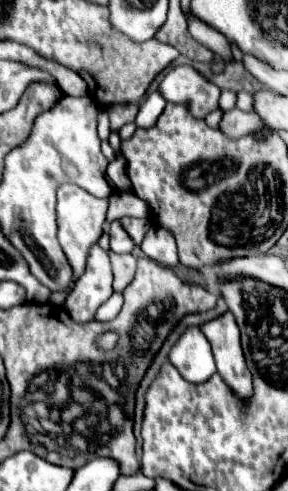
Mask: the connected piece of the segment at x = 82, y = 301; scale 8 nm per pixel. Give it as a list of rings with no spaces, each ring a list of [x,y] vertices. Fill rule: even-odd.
[[[97,244],[89,250],[87,268],[77,278],[75,288],[65,300],[65,310],[75,322],[91,322],[99,306],[113,294],[113,274],[109,256]]]

